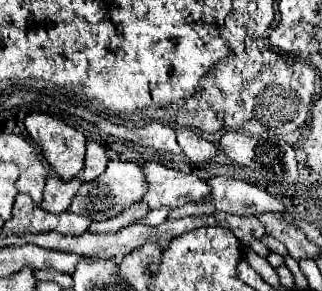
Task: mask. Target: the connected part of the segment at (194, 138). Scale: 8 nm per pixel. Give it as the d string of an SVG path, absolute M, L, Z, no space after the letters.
M176 129L176 137L178 137L178 145L182 147L184 155L190 161L200 163L216 155L216 147L208 143L204 137L200 137L198 133L194 133L192 129Z

